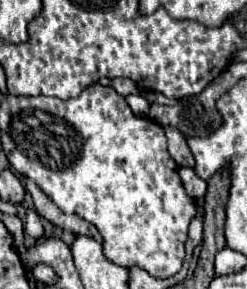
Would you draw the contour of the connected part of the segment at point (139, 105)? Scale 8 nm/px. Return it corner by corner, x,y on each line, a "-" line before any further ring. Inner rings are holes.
127,95
125,101
129,103
129,107
135,115
147,115
149,113
149,103
141,95

